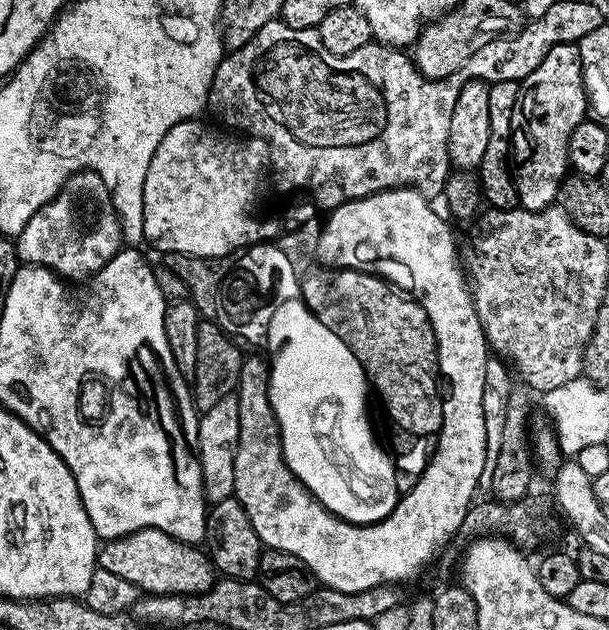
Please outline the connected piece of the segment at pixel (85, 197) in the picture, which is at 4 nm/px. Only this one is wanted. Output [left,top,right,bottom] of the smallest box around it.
[17,172,125,280]

